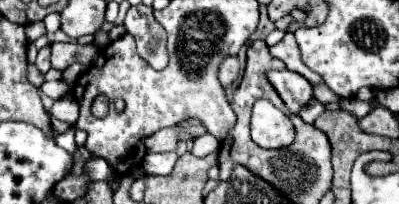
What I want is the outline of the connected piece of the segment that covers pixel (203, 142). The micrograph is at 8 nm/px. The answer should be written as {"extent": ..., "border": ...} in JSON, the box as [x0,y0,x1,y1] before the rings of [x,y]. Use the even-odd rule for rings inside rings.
{"extent":[192,133,216,157],"border":[[[206,133],[202,137],[196,137],[194,143],[192,143],[192,153],[198,155],[198,157],[204,157],[204,155],[212,153],[214,149],[216,149],[216,137],[210,135],[210,133]]]}

